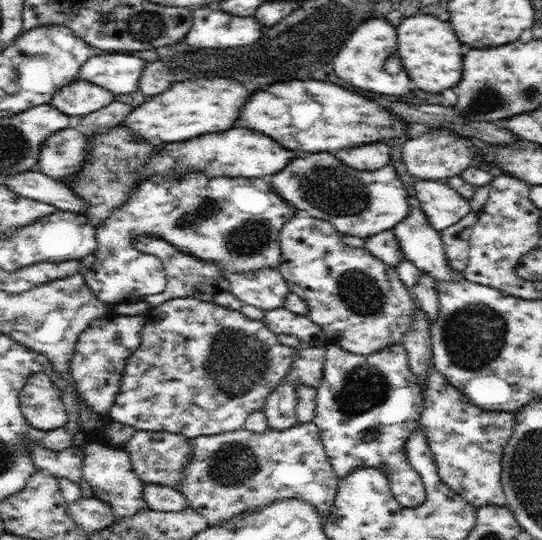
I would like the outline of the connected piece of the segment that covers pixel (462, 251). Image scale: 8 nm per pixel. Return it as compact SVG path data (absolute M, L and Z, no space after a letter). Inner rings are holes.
M472 210L465 218L440 232L447 263L458 272L463 272L467 267L470 232L478 218L479 212Z

